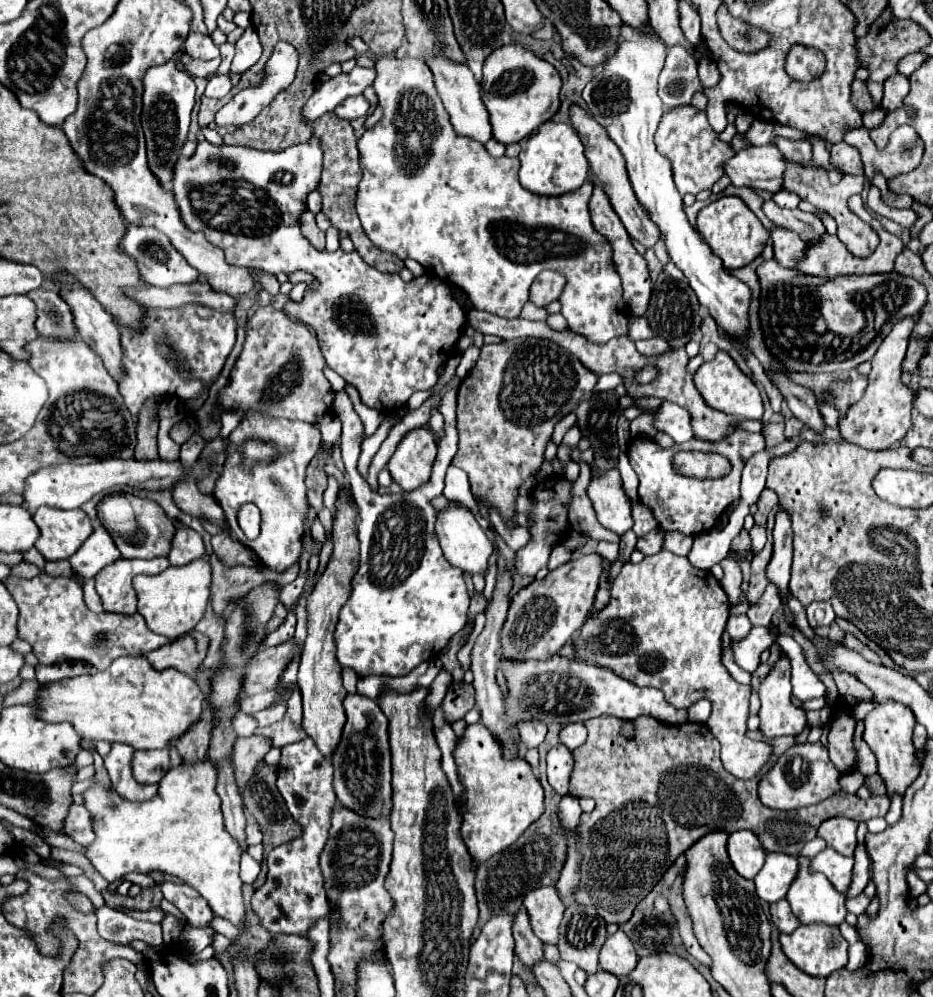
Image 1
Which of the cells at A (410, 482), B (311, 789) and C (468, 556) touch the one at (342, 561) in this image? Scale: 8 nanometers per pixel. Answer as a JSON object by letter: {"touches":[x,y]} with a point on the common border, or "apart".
{"A":"apart","B":{"touches":[317,749]},"C":"apart"}

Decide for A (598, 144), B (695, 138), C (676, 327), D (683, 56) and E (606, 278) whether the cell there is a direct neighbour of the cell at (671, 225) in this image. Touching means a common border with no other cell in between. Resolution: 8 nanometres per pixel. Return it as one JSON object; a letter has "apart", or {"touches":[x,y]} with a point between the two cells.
{"A":{"touches":[625,171]},"B":{"touches":[666,156]},"C":{"touches":[694,293]},"D":{"touches":[658,78]},"E":"apart"}

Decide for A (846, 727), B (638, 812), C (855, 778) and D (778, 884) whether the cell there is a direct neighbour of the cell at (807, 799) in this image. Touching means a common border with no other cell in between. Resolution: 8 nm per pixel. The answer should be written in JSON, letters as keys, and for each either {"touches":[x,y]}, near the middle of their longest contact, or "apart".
{"A":{"touches":[832,762]},"B":{"touches":[767,805]},"C":{"touches":[840,783]},"D":"apart"}

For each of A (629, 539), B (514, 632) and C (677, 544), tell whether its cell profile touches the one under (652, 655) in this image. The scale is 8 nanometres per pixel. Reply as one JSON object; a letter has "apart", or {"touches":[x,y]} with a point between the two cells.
{"A":{"touches":[619,571]},"B":{"touches":[579,629]},"C":{"touches":[674,553]}}

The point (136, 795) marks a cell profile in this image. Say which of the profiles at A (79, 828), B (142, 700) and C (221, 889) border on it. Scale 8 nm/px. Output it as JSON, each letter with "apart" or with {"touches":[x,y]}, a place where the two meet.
{"A":"apart","B":{"touches":[125,744]},"C":{"touches":[135,801]}}

